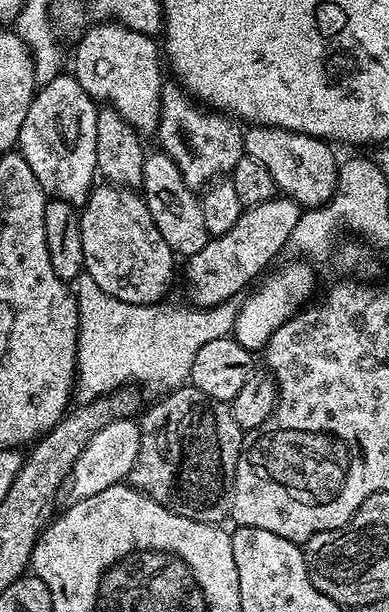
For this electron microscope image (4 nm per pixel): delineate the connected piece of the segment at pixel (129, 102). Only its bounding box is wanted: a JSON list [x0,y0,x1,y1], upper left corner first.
[71,21,163,135]

